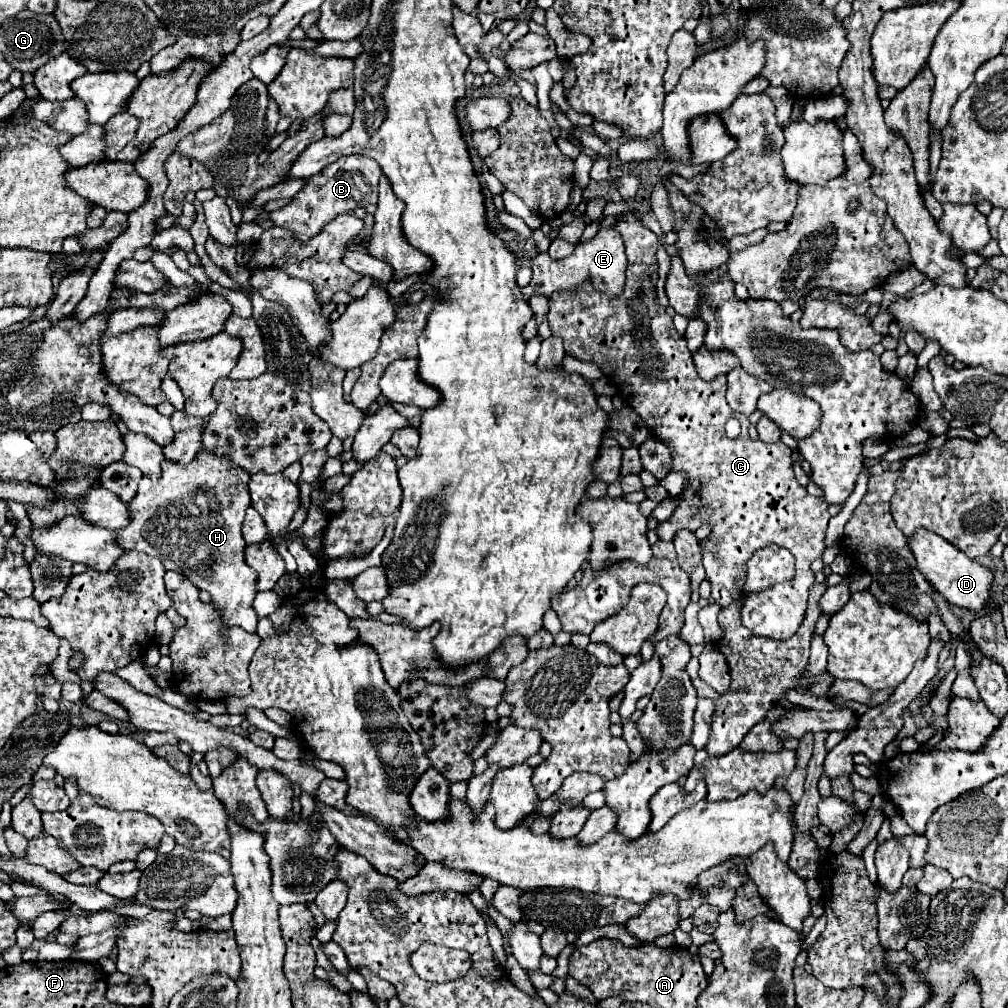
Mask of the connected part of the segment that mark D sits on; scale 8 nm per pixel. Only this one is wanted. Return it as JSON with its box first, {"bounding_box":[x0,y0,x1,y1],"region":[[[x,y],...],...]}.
{"bounding_box":[907,527,993,611],"region":[[[919,527],[919,531],[915,531],[915,535],[911,535],[907,545],[909,545],[911,553],[915,555],[917,569],[947,599],[949,605],[959,605],[959,607],[979,611],[987,603],[989,593],[991,593],[991,581],[993,581],[993,573],[989,569],[975,563],[963,551],[959,551],[957,547],[947,543],[943,537],[931,533],[923,527]]]}

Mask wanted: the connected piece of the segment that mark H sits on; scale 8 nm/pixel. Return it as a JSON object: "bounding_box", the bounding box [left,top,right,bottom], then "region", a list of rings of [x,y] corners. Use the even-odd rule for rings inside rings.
{"bounding_box":[115,451,259,633],"region":[[[199,451],[197,457],[187,467],[165,461],[163,477],[159,483],[153,485],[147,477],[139,481],[135,497],[127,503],[127,509],[131,513],[131,523],[127,527],[121,527],[121,531],[117,531],[115,535],[119,535],[119,545],[123,549],[135,549],[147,555],[155,555],[163,561],[165,569],[183,573],[197,589],[207,591],[211,595],[213,607],[221,615],[221,625],[225,629],[243,627],[247,633],[255,633],[259,623],[259,617],[253,609],[253,599],[257,593],[255,591],[257,573],[243,559],[243,549],[247,543],[241,535],[245,509],[251,505],[247,483],[249,483],[247,471],[207,451]]]}

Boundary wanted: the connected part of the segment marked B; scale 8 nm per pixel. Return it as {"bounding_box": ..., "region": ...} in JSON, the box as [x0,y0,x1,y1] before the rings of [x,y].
{"bounding_box":[269,155,381,243],"region":[[[347,155],[347,157],[337,159],[335,163],[327,165],[321,173],[309,177],[305,181],[303,189],[285,207],[269,213],[269,219],[277,227],[293,231],[293,235],[299,243],[309,241],[337,215],[355,211],[357,207],[375,205],[379,177],[381,177],[381,167],[375,163],[375,159],[367,159],[367,155],[365,157],[363,155]]]}

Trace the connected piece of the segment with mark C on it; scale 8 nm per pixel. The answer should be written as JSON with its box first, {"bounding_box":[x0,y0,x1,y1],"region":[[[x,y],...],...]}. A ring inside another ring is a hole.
{"bounding_box":[547,213,829,639],"region":[[[619,213],[615,217],[613,229],[617,229],[625,241],[627,249],[627,283],[621,295],[607,299],[601,293],[595,293],[591,285],[581,285],[575,291],[555,291],[549,299],[549,313],[547,321],[553,331],[553,335],[565,339],[565,351],[581,361],[595,363],[621,391],[621,395],[627,399],[635,411],[639,411],[639,417],[643,423],[647,423],[647,429],[651,431],[651,437],[659,439],[671,453],[671,473],[685,473],[687,475],[687,487],[677,497],[675,513],[657,525],[657,537],[659,541],[671,541],[673,531],[689,529],[697,531],[701,525],[711,525],[711,535],[703,541],[699,541],[701,555],[703,555],[703,567],[707,571],[707,579],[711,581],[711,597],[719,607],[729,607],[731,603],[741,603],[741,621],[749,627],[753,635],[763,635],[769,639],[791,639],[799,625],[803,623],[805,609],[807,609],[807,597],[809,587],[815,583],[815,575],[809,569],[809,565],[821,557],[825,549],[825,529],[829,523],[827,503],[823,503],[819,497],[813,497],[807,493],[803,485],[797,483],[793,469],[791,469],[791,449],[777,443],[761,443],[759,439],[753,441],[747,433],[749,421],[743,415],[737,415],[741,421],[741,435],[735,439],[729,439],[725,435],[725,421],[735,417],[731,407],[725,401],[725,387],[727,381],[723,375],[713,379],[711,383],[703,381],[693,365],[693,357],[687,349],[687,343],[681,335],[677,335],[673,327],[673,319],[665,313],[665,309],[657,303],[655,295],[655,283],[657,283],[657,235],[649,231],[641,219],[631,213]],[[775,543],[779,547],[785,547],[795,557],[795,577],[789,579],[789,583],[773,583],[767,587],[767,591],[757,593],[745,593],[745,577],[747,577],[747,561],[751,555],[769,545]]]}

